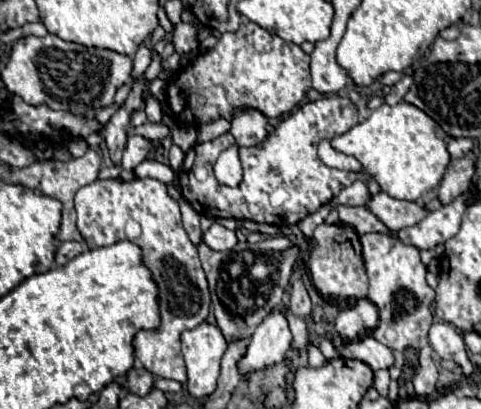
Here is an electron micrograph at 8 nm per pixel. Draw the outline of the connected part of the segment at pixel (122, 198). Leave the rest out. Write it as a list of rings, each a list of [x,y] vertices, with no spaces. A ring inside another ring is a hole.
[[[133,178],[133,180],[95,180],[89,186],[83,186],[77,196],[77,228],[83,234],[85,242],[89,248],[101,248],[115,244],[119,240],[129,240],[143,250],[143,260],[151,268],[153,278],[159,286],[159,308],[161,308],[161,328],[159,330],[141,330],[133,338],[133,348],[135,356],[143,362],[143,366],[159,378],[167,380],[177,380],[181,384],[187,382],[187,372],[185,372],[185,362],[181,358],[181,332],[183,330],[193,330],[195,326],[207,322],[209,310],[211,310],[211,296],[207,288],[207,278],[203,274],[201,262],[197,248],[189,242],[183,224],[181,224],[181,214],[179,214],[179,204],[175,198],[169,196],[167,186],[155,178]]]

